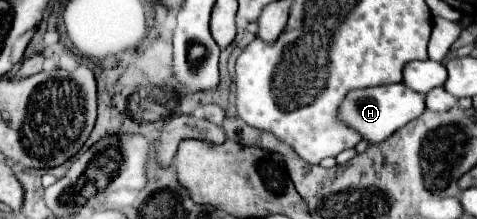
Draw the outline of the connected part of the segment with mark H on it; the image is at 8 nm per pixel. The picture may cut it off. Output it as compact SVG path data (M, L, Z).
M386 84L386 86L372 86L362 90L350 90L342 104L338 106L338 120L358 132L362 140L368 140L370 144L380 144L386 138L394 134L394 130L400 130L408 122L416 120L424 112L424 96L414 94L414 90L406 88L404 84Z

